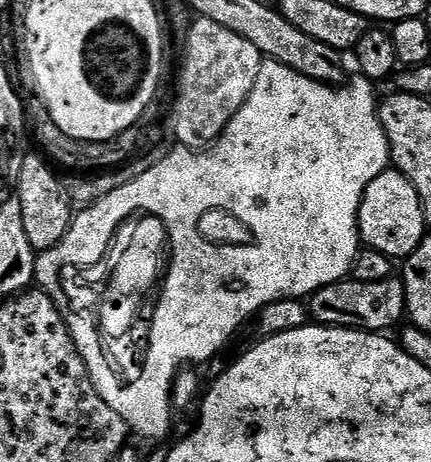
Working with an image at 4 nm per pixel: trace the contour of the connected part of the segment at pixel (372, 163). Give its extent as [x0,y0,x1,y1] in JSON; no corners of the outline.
[35,60,391,442]

